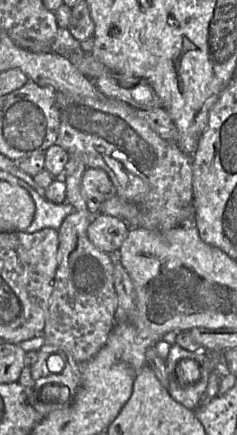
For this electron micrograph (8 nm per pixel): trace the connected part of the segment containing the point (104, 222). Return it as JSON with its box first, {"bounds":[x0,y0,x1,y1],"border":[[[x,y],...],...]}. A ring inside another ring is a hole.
{"bounds":[87,213,130,254],"border":[[[98,213],[93,215],[87,235],[99,250],[107,254],[117,254],[130,228],[129,224],[121,219]]]}

